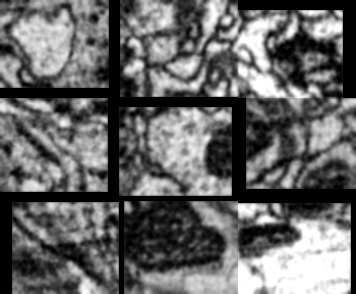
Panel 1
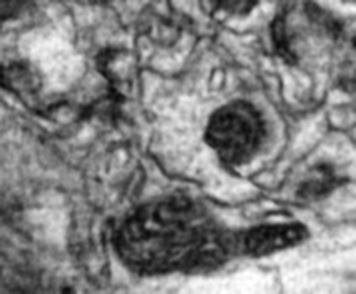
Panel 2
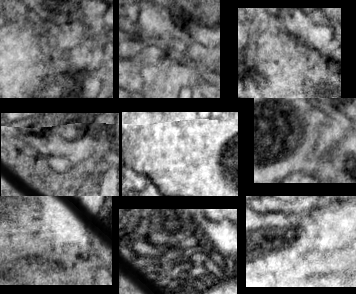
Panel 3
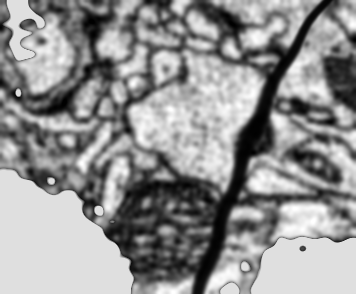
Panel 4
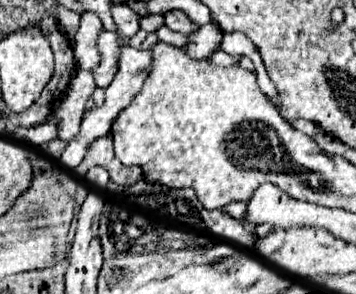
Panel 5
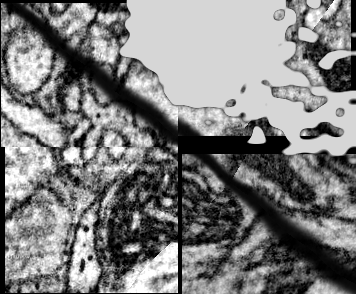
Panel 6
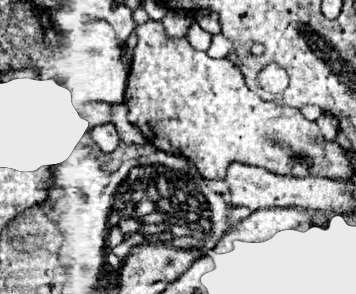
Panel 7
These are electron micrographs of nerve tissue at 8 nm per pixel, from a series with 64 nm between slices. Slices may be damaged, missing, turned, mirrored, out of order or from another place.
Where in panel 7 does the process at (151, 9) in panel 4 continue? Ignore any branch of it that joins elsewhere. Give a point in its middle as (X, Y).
(99, 6)

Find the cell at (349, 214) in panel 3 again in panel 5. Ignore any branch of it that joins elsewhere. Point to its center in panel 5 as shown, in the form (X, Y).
(293, 253)

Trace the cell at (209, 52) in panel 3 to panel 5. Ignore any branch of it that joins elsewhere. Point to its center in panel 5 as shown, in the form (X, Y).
(177, 21)

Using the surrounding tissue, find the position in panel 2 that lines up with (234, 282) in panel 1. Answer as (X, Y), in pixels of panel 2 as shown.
(237, 284)

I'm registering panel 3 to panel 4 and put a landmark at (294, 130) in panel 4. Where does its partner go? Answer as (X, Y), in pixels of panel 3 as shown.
(334, 128)

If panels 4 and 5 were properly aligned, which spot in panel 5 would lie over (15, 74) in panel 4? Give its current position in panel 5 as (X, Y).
(4, 81)

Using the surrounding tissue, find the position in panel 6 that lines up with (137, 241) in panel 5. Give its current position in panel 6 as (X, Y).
(138, 252)

